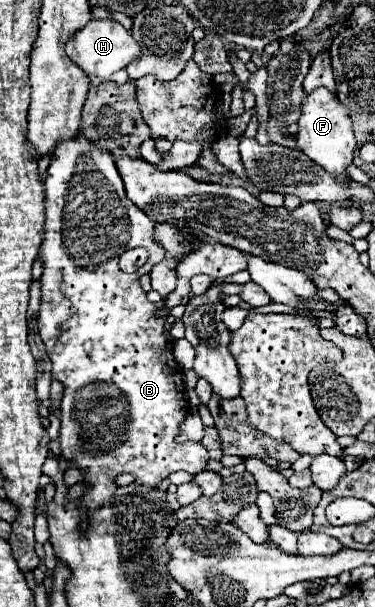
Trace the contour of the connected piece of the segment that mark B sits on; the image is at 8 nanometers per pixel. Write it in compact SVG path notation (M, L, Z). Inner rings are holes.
M78 135L76 139L72 141L60 141L60 145L56 147L54 155L52 155L52 163L48 167L48 173L46 173L46 191L44 191L44 239L42 239L42 245L40 245L40 251L38 251L38 261L42 261L42 277L40 277L40 291L42 291L42 297L40 297L40 311L38 311L38 329L40 329L40 337L46 345L46 353L52 361L52 377L54 379L60 379L62 385L64 385L64 399L62 399L62 413L60 413L60 421L62 421L62 427L60 427L60 451L62 451L62 459L68 461L68 465L76 465L84 479L82 483L88 485L88 491L80 497L78 501L78 507L80 507L80 529L86 531L86 525L88 525L88 517L92 511L104 507L108 503L108 499L116 493L118 485L116 485L116 477L122 475L122 473L128 473L128 475L134 475L134 483L138 485L148 485L148 487L158 487L170 473L174 471L188 471L188 473L198 473L206 467L206 461L208 461L208 451L202 443L194 443L194 441L186 441L186 443L176 443L176 435L180 431L180 425L182 421L186 419L186 413L188 413L188 401L184 397L184 373L182 369L178 367L178 363L174 361L174 355L172 355L172 347L174 347L174 339L172 335L168 333L168 329L164 327L164 319L158 319L154 317L156 309L162 309L164 305L162 303L150 303L146 299L146 293L142 291L140 287L140 273L142 269L152 269L158 261L162 261L166 257L164 249L160 249L160 245L156 245L156 239L154 239L154 221L148 219L148 215L140 209L136 209L136 205L132 205L132 201L128 201L126 193L124 193L124 185L122 185L122 177L112 161L112 157L108 153L104 153L102 149L94 147L86 137ZM134 247L144 247L148 251L148 261L144 263L142 269L138 269L136 273L124 273L120 267L118 267L118 259L120 259L120 253L128 251L128 249L134 249Z

